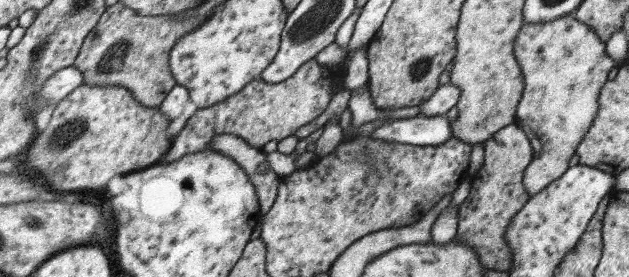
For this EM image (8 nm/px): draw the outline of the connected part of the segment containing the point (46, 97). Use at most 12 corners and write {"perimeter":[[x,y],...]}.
{"perimeter":[[75,66],[59,69],[38,92],[37,106],[57,105],[83,83]]}

